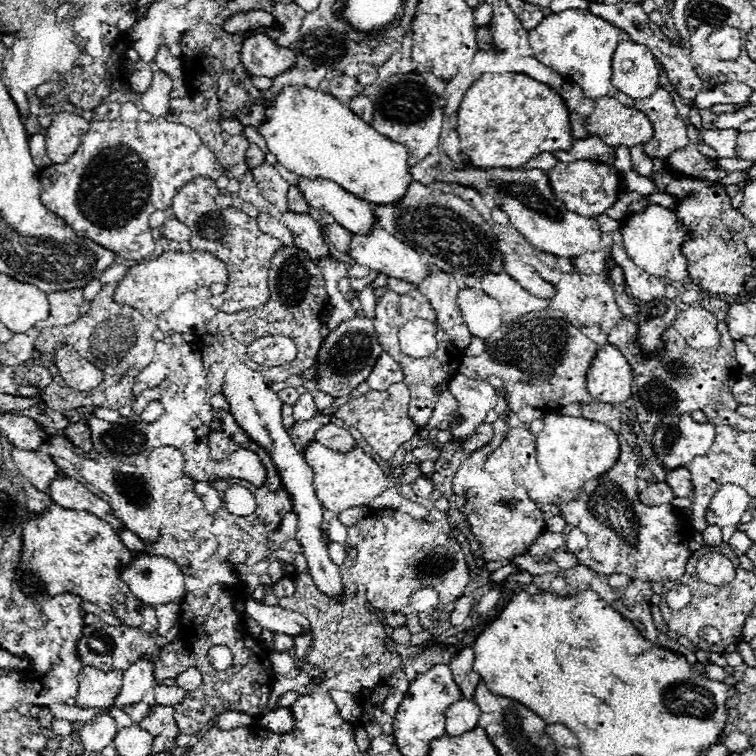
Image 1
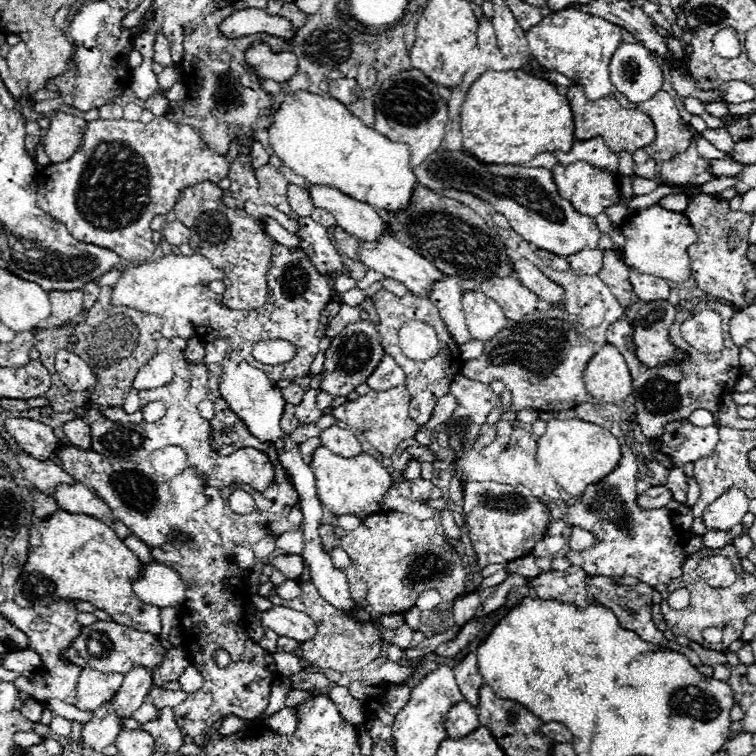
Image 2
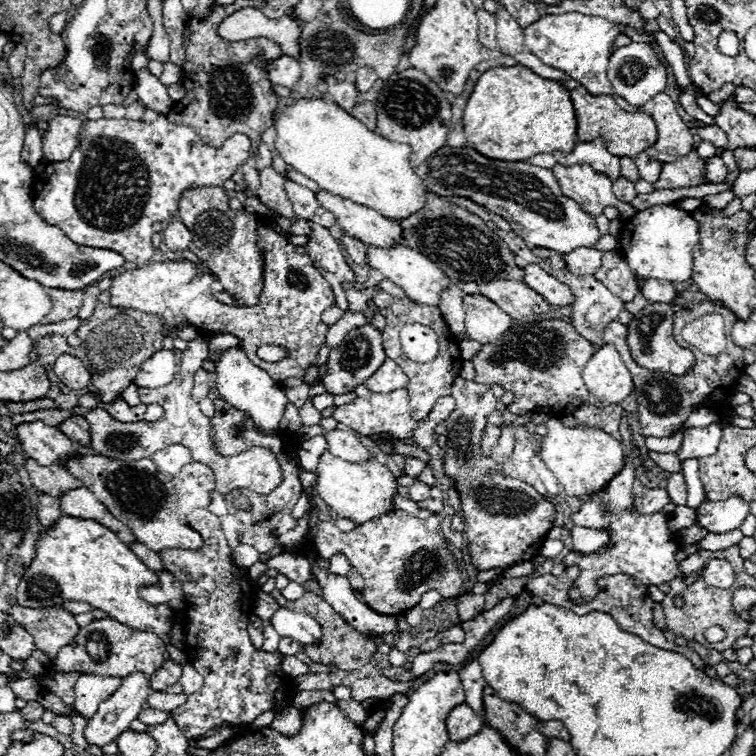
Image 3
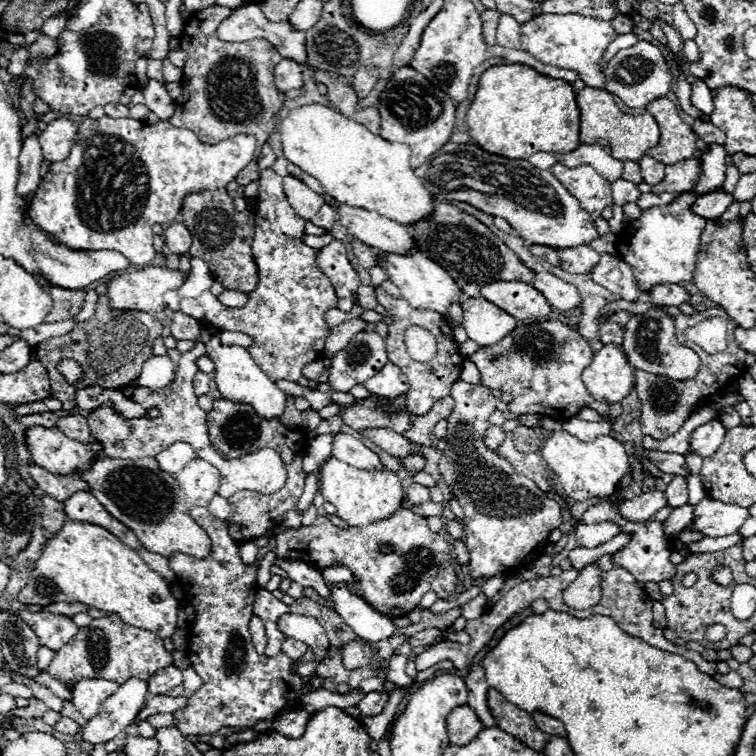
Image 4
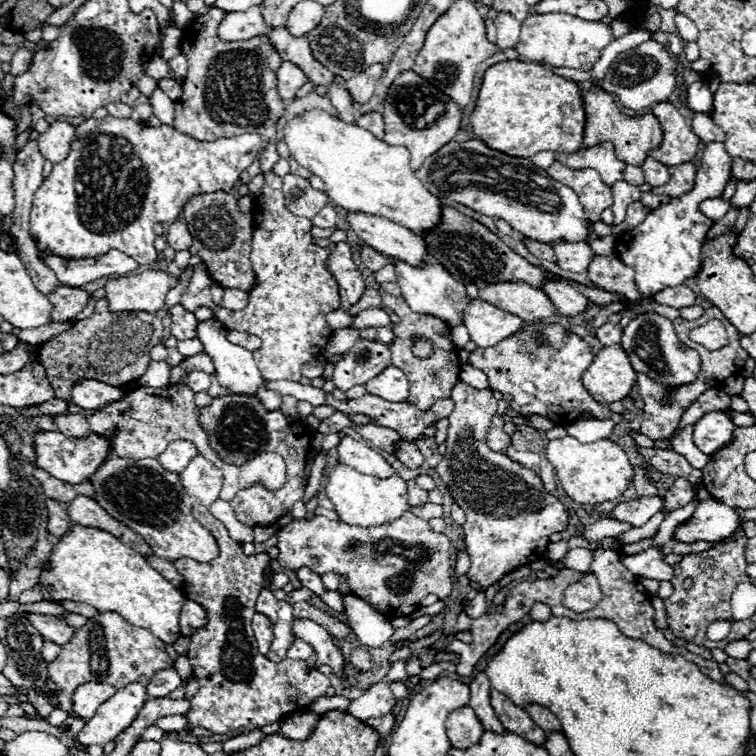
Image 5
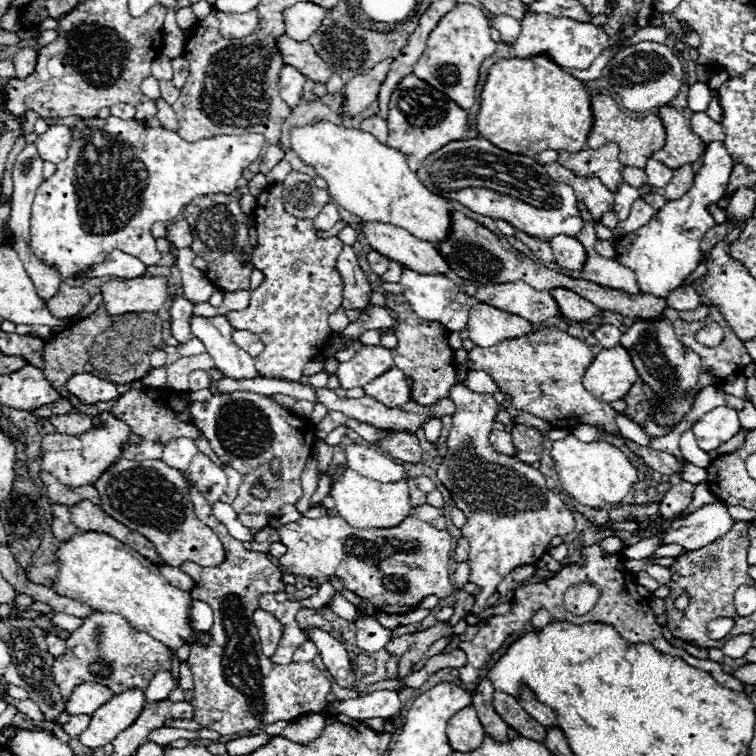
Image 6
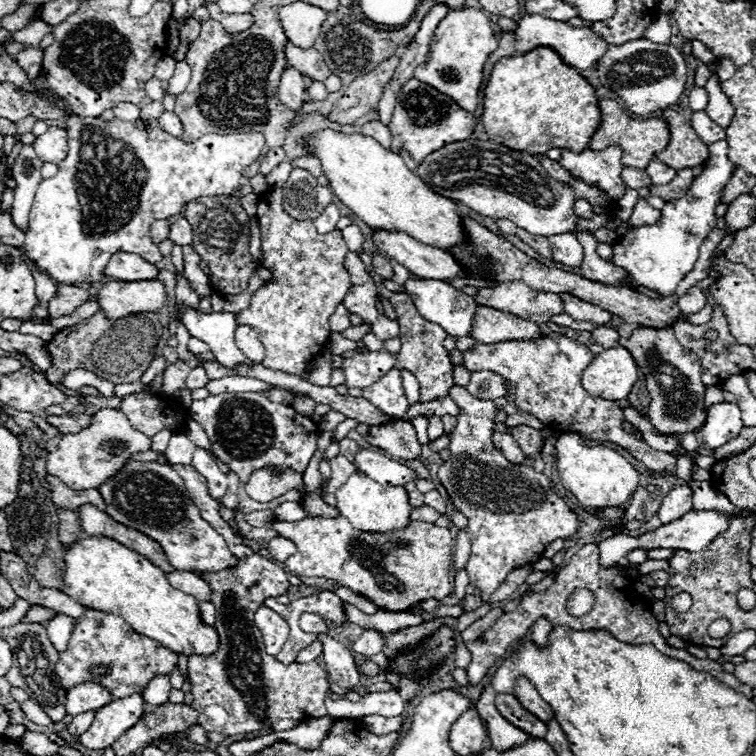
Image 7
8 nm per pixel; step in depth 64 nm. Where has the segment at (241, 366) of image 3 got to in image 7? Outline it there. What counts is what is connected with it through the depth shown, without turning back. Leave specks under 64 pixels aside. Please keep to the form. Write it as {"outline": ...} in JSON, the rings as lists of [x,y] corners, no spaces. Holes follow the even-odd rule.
{"outline":[[[184,308],[180,320],[190,336],[200,338],[210,346],[210,352],[220,364],[234,366],[238,362],[250,362],[234,344],[234,332],[238,328],[236,316],[236,312],[204,314],[196,308]]]}

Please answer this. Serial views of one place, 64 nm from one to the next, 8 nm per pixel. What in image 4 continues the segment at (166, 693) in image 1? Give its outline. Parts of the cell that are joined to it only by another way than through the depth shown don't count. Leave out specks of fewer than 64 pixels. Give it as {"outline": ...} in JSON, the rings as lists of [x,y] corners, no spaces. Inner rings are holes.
{"outline":[[[152,696],[150,700],[146,700],[146,708],[142,708],[142,712],[138,714],[138,720],[134,724],[140,724],[144,720],[148,720],[148,716],[154,714],[172,714],[176,710],[186,708],[186,698],[178,696],[178,698],[170,698],[170,696]]]}

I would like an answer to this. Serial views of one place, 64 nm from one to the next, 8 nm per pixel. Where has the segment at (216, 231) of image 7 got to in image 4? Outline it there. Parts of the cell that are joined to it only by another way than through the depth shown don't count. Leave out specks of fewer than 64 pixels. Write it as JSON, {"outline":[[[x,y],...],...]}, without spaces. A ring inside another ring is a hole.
{"outline":[[[226,190],[188,194],[182,204],[182,222],[192,234],[192,244],[188,254],[202,258],[214,280],[218,280],[226,290],[240,290],[250,294],[258,286],[258,272],[252,260],[252,240],[254,240],[254,214],[250,210],[238,212],[232,204],[232,196]]]}

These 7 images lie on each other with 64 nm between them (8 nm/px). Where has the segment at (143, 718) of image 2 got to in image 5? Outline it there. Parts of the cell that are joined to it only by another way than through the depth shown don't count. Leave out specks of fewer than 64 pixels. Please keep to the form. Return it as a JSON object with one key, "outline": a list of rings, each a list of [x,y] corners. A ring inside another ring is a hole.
{"outline":[[[164,716],[156,722],[156,726],[162,730],[186,730],[188,720],[184,716]]]}

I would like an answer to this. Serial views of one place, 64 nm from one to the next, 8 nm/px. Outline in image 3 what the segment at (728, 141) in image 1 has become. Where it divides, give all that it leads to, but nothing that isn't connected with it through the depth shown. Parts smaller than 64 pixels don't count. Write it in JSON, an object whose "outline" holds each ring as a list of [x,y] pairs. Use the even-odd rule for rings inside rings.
{"outline":[[[704,126],[704,128],[696,128],[698,136],[710,144],[714,144],[716,148],[728,148],[728,136],[724,130],[720,130],[718,126]]]}

